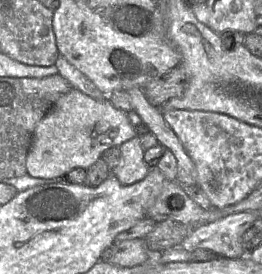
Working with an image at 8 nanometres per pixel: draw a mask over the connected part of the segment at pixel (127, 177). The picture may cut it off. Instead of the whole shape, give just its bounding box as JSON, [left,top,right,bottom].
[112,135,150,185]

